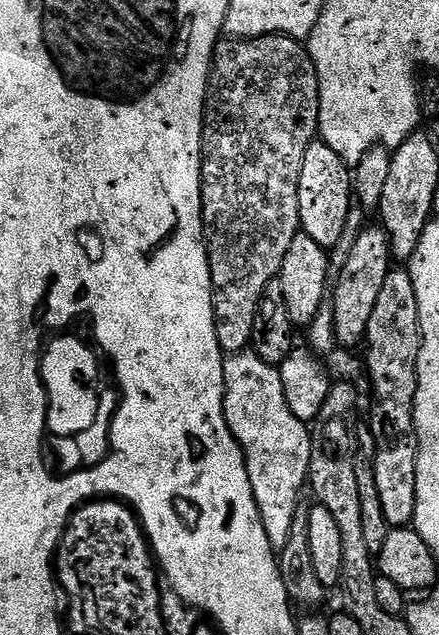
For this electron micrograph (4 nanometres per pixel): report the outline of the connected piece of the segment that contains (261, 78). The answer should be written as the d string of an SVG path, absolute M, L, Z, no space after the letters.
M266 35L256 39L233 39L230 37L220 38L215 46L215 55L211 59L211 80L207 82L207 107L203 110L203 240L207 243L207 260L211 270L211 289L215 296L215 328L217 329L217 341L221 349L227 355L235 355L238 351L246 351L251 346L251 334L253 333L253 321L259 308L259 302L263 300L265 289L273 280L279 278L279 270L285 261L285 249L293 242L293 237L300 234L299 226L299 182L301 181L301 161L305 161L305 149L309 149L311 143L316 142L319 134L319 82L317 81L317 69L311 60L310 51L297 39L291 39L287 35Z

